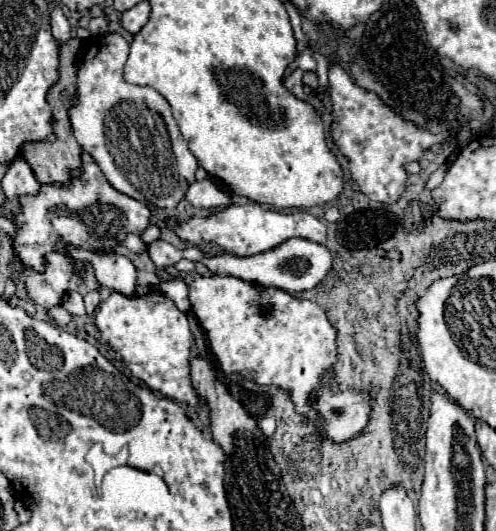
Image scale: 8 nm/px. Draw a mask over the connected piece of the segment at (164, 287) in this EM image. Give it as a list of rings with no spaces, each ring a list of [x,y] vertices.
[[[181,279],[165,281],[165,283],[161,283],[161,291],[177,305],[179,311],[187,313],[187,311],[191,309],[189,297],[187,297],[187,283],[185,283],[185,281],[181,281]]]

